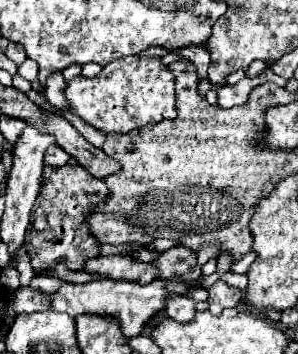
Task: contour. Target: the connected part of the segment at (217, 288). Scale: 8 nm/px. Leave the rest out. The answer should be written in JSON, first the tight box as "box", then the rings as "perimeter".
{"box":[208,280,242,314],"perimeter":[[[218,280],[210,290],[208,290],[208,300],[210,308],[214,314],[220,314],[224,308],[234,308],[242,298],[242,292],[234,286],[228,286],[224,280]]]}

